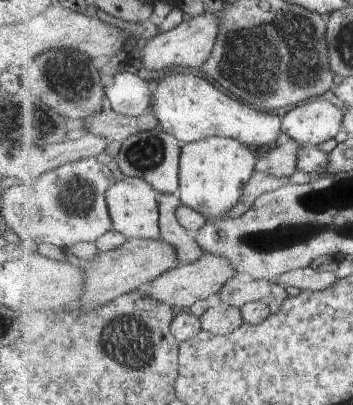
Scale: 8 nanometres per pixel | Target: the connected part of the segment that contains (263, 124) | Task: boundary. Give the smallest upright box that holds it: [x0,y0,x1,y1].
[153,71,283,147]

